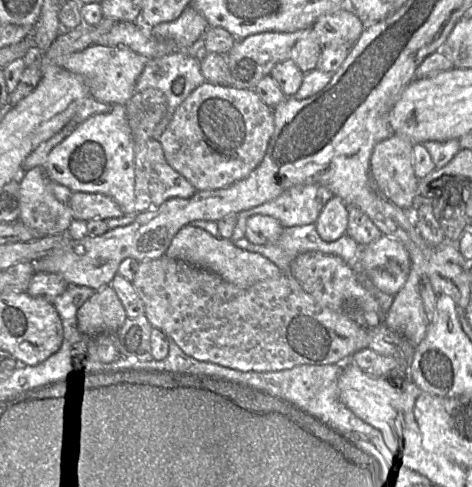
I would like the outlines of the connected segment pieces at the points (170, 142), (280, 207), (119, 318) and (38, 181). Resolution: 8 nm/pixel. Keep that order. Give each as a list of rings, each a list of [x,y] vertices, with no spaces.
[[[205,81],[202,85],[192,91],[175,110],[169,124],[158,140],[162,145],[165,158],[170,166],[183,175],[197,191],[217,190],[229,187],[246,179],[259,166],[267,152],[270,139],[274,133],[274,127],[273,108],[266,105],[254,89],[221,86]]]
[[[310,184],[295,185],[277,198],[237,215],[237,225],[232,238],[234,244],[245,237],[246,223],[250,216],[266,215],[286,227],[315,224],[320,212],[333,193],[326,187]]]
[[[111,286],[95,292],[78,311],[78,328],[89,338],[117,333],[127,320],[124,306]]]
[[[44,168],[26,171],[20,182],[20,218],[35,238],[54,236],[69,232],[73,222],[72,210],[68,203],[59,201],[51,191],[51,179]]]

